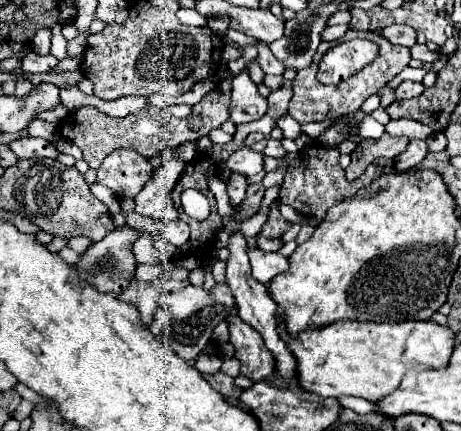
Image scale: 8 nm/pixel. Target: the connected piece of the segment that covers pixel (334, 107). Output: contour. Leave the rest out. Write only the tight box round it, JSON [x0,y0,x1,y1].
[288,34,410,124]

